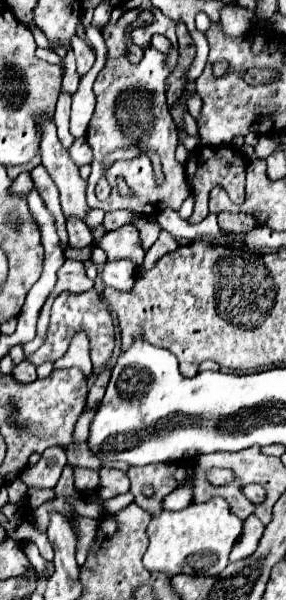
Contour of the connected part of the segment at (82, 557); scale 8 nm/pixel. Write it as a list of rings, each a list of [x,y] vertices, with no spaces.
[[[78,518],[76,520],[76,562],[84,564],[86,562],[86,550],[90,548],[90,542],[94,542],[96,538],[96,526],[98,522],[92,518]]]

